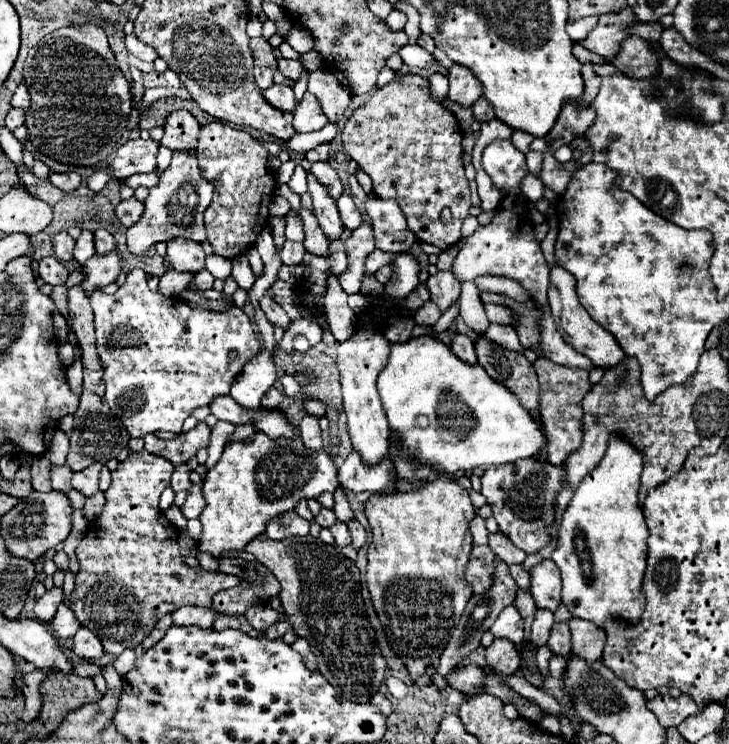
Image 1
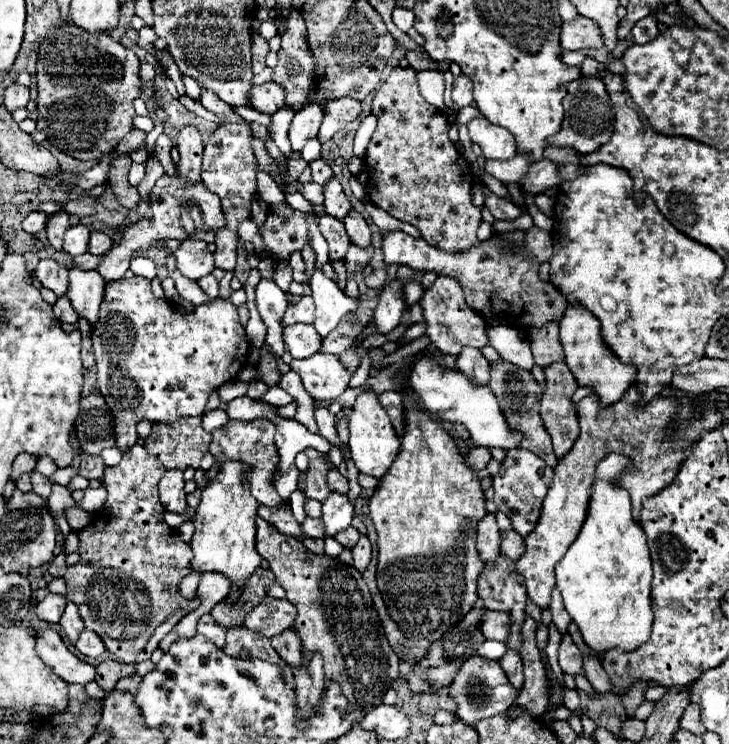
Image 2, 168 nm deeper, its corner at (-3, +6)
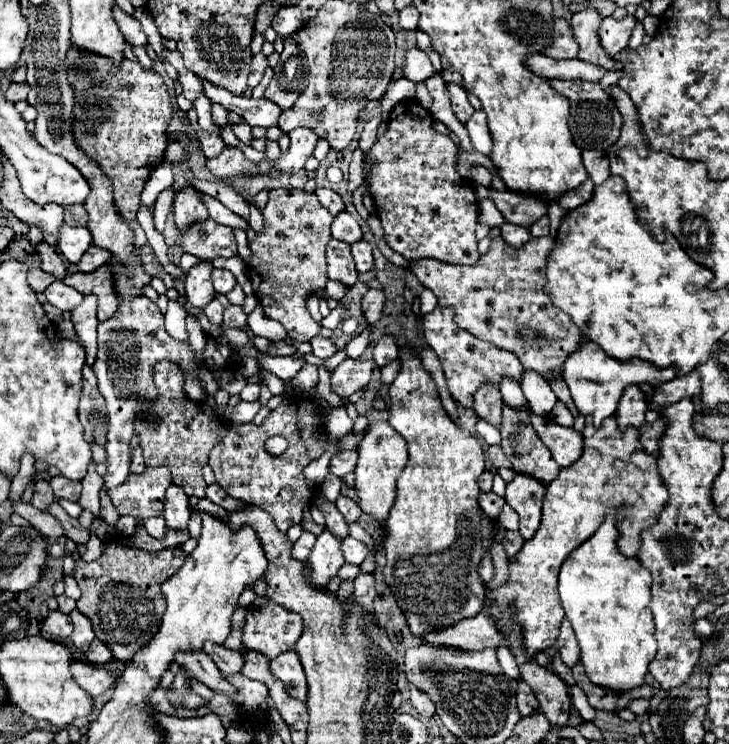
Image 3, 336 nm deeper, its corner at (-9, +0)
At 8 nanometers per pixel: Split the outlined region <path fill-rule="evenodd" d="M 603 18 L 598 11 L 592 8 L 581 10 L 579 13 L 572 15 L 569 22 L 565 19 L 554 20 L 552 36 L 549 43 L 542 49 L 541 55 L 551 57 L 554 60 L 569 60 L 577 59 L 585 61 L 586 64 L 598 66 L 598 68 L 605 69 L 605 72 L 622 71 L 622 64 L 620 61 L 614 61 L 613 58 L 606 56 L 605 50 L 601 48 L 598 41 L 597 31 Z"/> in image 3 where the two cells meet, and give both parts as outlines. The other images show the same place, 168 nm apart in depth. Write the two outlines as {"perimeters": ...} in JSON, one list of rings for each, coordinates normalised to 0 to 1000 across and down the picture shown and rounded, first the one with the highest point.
{"perimeters":[[[[812,11],[785,20],[782,38],[793,59],[790,79],[830,93],[830,97],[853,95],[850,82],[842,82],[841,78],[831,75],[830,67],[820,55],[819,42],[826,28],[827,24],[820,15]]],[[[771,24],[760,27],[757,48],[748,66],[743,66],[742,74],[760,81],[781,81],[789,79],[791,70],[793,59],[787,54],[782,31]]]]}

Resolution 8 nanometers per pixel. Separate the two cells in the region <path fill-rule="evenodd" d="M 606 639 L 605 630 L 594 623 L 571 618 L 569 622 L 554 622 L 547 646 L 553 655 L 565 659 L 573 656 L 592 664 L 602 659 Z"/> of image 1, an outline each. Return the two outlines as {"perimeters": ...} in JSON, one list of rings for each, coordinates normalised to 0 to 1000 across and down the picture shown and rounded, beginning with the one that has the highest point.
{"perimeters":[[[[783,831],[779,841],[783,849],[783,882],[805,888],[807,892],[824,887],[833,859],[830,847],[794,831]]],[[[760,836],[750,868],[759,880],[774,883],[775,886],[783,882],[783,849],[779,836]]]]}

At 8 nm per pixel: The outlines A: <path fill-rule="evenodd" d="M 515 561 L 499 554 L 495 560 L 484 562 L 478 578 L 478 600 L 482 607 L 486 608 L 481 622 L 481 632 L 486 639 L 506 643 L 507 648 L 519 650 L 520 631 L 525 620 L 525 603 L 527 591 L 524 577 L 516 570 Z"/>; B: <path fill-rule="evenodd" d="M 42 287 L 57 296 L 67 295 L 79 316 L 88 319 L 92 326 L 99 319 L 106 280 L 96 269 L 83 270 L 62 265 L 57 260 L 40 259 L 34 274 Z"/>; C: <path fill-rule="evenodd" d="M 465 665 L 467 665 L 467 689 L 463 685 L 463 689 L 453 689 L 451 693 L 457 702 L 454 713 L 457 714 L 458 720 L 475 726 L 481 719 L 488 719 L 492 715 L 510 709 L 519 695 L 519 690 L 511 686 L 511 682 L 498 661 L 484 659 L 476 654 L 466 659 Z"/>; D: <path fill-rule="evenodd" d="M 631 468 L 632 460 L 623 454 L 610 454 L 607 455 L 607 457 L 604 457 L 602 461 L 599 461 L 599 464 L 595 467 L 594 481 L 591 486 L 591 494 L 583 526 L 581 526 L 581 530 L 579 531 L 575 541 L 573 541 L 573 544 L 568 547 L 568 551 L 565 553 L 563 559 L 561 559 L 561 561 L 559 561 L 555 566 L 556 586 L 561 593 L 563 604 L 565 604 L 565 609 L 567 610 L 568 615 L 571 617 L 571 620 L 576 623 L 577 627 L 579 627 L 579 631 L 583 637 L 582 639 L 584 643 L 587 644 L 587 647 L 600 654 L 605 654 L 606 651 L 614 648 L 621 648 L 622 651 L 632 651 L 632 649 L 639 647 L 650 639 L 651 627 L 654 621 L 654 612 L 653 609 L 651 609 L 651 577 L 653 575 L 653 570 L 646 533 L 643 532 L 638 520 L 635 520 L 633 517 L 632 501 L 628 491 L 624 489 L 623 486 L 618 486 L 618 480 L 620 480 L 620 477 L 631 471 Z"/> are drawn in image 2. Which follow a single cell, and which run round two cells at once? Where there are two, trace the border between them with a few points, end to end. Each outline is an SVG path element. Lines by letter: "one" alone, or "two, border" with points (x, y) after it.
A: two, border (486, 610), (505, 610), (510, 615), (510, 632), (506, 642)
B: two, border (69, 265), (67, 268), (68, 287), (66, 294)
C: one
D: one

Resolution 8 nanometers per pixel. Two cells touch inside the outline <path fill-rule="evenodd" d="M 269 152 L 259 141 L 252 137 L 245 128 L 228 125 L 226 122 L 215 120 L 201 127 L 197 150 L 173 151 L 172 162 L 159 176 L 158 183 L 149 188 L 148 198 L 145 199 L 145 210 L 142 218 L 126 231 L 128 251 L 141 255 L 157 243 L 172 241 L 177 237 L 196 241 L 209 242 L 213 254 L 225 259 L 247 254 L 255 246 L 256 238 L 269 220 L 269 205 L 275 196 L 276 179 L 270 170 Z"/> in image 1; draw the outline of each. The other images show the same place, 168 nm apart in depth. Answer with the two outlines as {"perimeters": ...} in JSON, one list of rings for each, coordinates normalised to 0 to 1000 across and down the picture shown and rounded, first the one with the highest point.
{"perimeters":[[[[295,161],[276,171],[270,194],[272,223],[281,243],[294,250],[292,267],[280,285],[284,325],[292,341],[309,348],[339,341],[369,296],[379,241],[370,228],[366,200],[336,172]]],[[[240,202],[235,216],[218,237],[217,246],[204,253],[195,293],[173,310],[171,327],[178,340],[198,341],[209,329],[230,327],[243,319],[254,319],[276,328],[284,325],[278,290],[291,272],[294,250],[278,241],[269,203]]]]}

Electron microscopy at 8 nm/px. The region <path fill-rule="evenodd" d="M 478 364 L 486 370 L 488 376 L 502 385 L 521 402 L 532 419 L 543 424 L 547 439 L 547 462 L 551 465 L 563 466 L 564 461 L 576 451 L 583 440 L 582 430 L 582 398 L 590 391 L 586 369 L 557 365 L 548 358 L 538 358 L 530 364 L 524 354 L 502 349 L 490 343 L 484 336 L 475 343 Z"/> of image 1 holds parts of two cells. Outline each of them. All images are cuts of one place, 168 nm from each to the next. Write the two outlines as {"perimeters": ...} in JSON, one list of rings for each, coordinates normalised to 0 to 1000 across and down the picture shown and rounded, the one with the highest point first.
{"perimeters":[[[[664,452],[652,461],[652,474],[669,505],[706,530],[730,563],[739,567],[739,512],[719,476],[689,469]]],[[[738,481],[731,488],[739,512],[739,565],[750,590],[750,621],[772,626],[774,620],[790,606],[800,591],[798,535],[809,526],[804,496],[764,491],[752,481]]]]}

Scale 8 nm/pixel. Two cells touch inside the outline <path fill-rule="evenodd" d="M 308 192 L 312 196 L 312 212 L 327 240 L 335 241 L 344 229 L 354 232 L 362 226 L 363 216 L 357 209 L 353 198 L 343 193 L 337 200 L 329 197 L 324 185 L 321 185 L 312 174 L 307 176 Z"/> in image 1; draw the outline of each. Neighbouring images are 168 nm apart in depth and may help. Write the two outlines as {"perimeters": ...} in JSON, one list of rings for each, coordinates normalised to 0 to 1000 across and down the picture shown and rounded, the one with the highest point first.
{"perimeters":[[[[428,234],[421,237],[421,251],[429,269],[427,284],[436,296],[439,308],[444,312],[449,323],[460,324],[473,308],[465,289],[462,269],[451,265],[444,249],[440,249]]],[[[471,259],[466,266],[462,267],[462,278],[465,289],[472,302],[472,306],[486,312],[491,305],[497,304],[498,290],[494,289],[494,284],[490,281],[484,266],[475,259]]]]}

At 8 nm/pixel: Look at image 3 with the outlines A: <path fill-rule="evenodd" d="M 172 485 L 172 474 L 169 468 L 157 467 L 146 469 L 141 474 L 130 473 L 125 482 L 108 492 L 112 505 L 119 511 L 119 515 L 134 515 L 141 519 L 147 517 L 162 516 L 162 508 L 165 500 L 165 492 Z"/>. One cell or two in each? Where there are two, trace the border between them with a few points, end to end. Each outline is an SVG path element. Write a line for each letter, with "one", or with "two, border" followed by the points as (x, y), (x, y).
A: one

